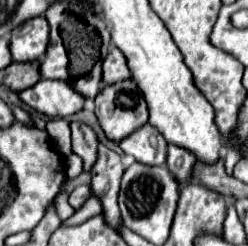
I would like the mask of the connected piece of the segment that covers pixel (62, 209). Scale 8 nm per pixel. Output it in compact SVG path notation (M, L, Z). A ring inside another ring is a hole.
M60 189L60 193L58 193L58 195L54 197L54 201L52 201L52 205L54 205L54 209L56 209L56 213L58 213L60 219L68 219L68 217L74 213L74 209L68 205L66 197L68 197L68 193L66 193L64 189Z

